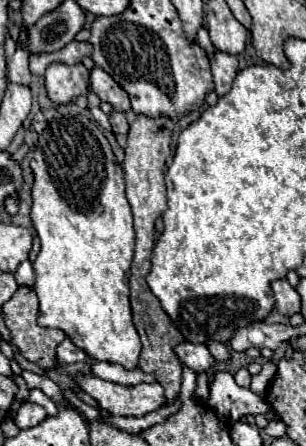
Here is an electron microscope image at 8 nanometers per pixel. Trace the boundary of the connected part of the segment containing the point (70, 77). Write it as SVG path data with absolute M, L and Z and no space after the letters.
M49 65L49 69L45 71L45 89L51 103L69 105L75 97L89 91L89 71L83 65Z

